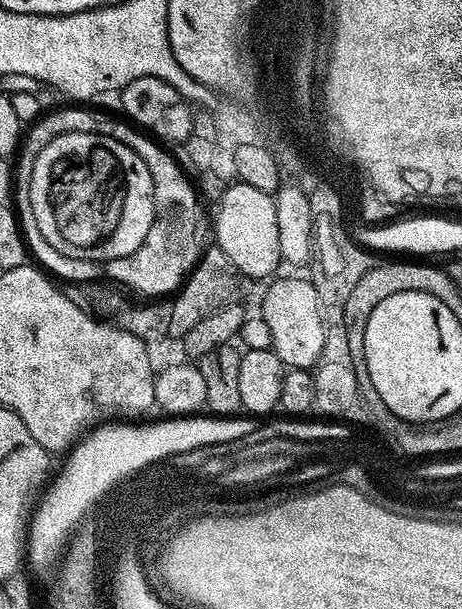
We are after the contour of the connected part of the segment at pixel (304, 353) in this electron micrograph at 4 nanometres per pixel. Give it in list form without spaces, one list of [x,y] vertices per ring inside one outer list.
[[[307,277],[279,278],[272,280],[277,282],[267,283],[268,291],[260,302],[258,314],[270,328],[271,349],[278,360],[282,360],[284,367],[308,370],[315,366],[318,356],[322,356],[324,329],[322,316],[318,313],[318,292],[314,292],[314,284]]]

